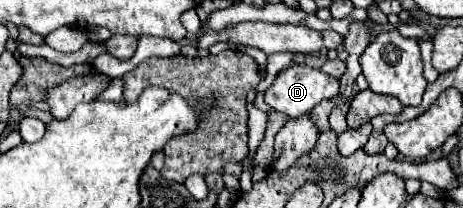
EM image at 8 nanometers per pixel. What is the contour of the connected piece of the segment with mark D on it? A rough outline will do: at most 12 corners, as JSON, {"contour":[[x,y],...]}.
{"contour":[[309,65],[281,71],[265,103],[303,117],[339,95],[339,81]]}

